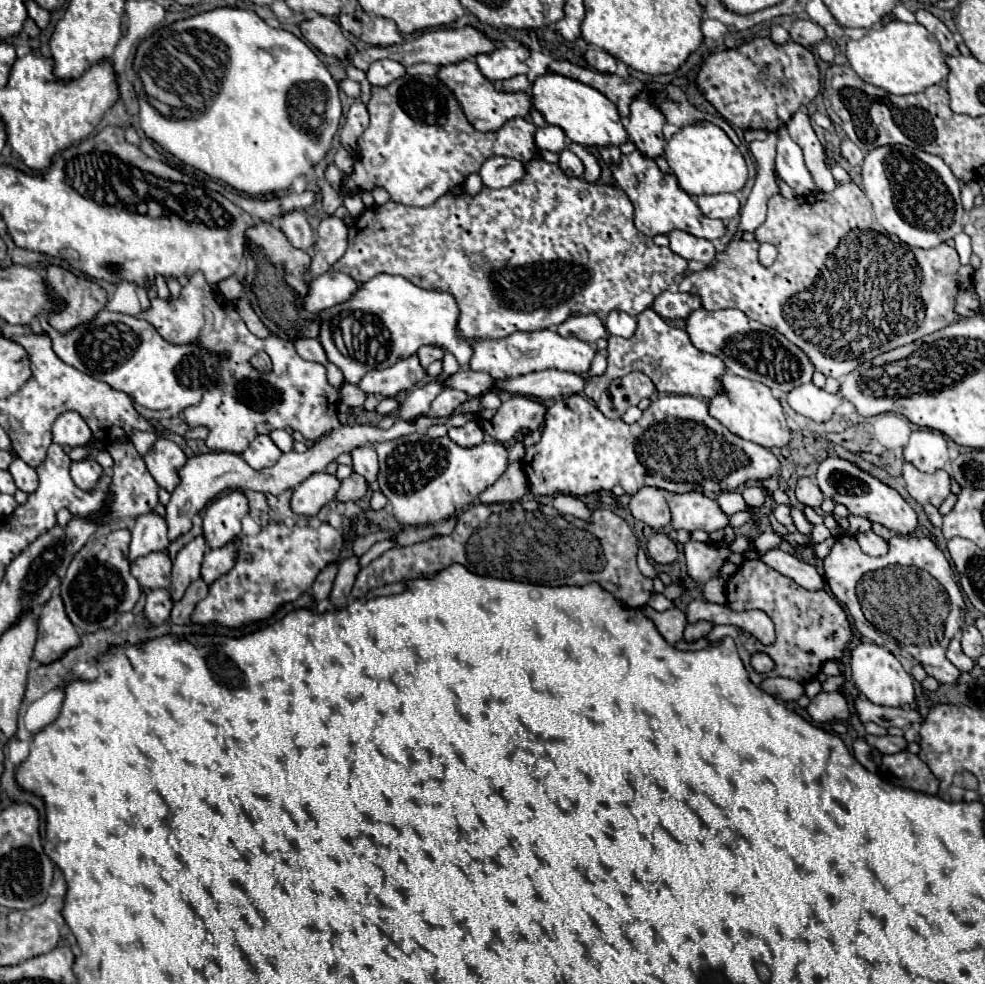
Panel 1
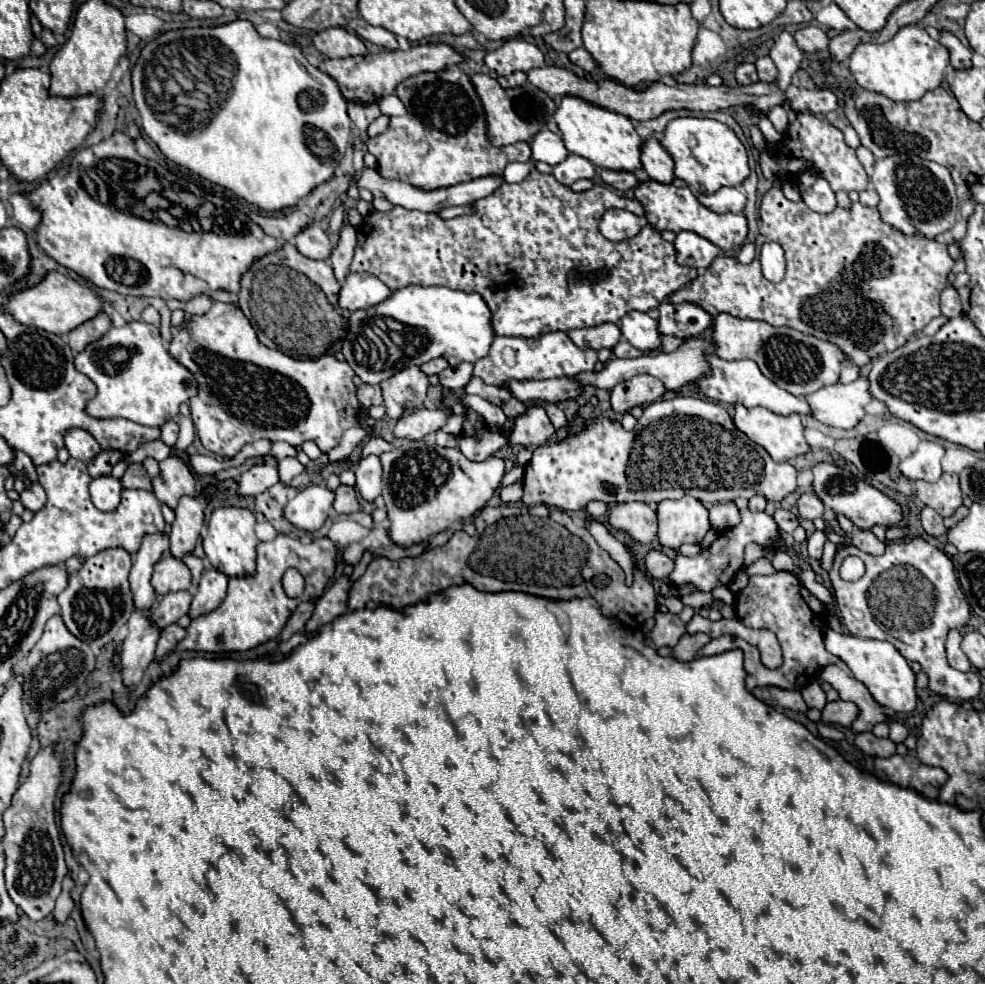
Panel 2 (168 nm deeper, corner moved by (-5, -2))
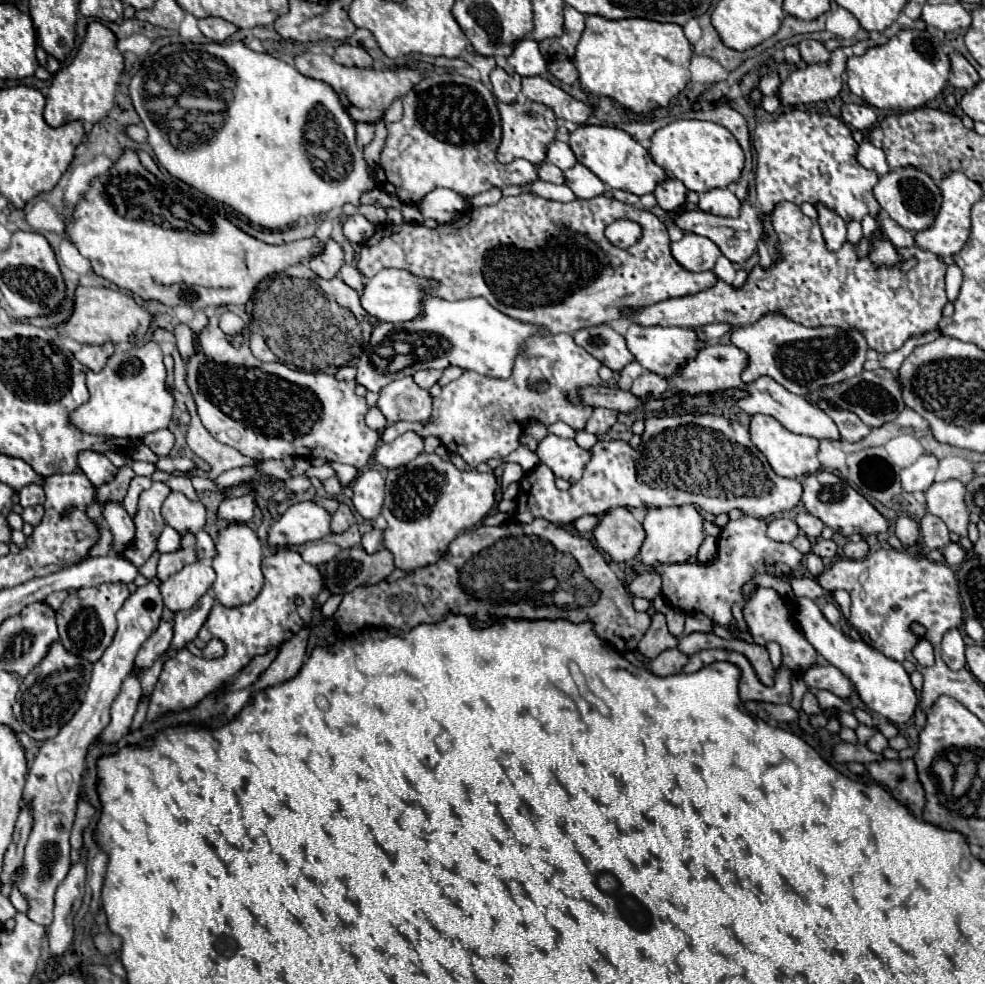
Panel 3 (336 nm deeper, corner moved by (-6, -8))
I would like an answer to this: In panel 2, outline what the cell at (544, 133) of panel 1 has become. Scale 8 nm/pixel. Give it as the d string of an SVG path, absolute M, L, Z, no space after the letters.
M544 127L544 131L540 131L536 135L536 139L532 139L530 143L532 147L532 161L544 161L548 165L558 165L568 157L568 149L564 147L564 141L560 139L560 135L552 133L548 127Z

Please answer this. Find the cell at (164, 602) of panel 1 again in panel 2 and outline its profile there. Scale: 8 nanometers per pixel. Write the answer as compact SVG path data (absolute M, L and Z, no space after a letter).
M150 611L144 615L132 615L128 621L128 637L122 643L122 681L128 689L134 689L146 667L154 659L154 649L160 631L148 623Z

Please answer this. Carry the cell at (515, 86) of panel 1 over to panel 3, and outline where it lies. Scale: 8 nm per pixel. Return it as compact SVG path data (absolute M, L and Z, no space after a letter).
M497 67L491 73L491 85L493 85L493 95L503 101L503 103L511 103L519 97L521 91L521 77L517 77L517 73L507 73L505 69Z

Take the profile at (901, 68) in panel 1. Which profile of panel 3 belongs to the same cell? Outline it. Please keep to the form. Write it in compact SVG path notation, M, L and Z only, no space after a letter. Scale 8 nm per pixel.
M903 29L885 45L871 47L861 57L849 57L847 83L851 91L871 107L911 111L923 107L945 89L949 67L949 57L943 53L939 41L931 33Z

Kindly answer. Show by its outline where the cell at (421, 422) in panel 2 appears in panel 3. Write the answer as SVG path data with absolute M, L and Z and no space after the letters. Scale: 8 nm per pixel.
M407 431L403 433L401 437L397 437L395 441L391 443L381 443L377 447L377 453L375 453L375 459L387 467L387 469L393 469L393 467L401 467L401 465L407 465L413 457L417 457L419 453L423 453L423 439L417 437L417 433L413 431Z

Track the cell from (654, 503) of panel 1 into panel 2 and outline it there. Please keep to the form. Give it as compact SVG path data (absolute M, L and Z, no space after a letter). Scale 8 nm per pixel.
M620 503L610 509L610 525L618 531L624 531L630 539L648 545L656 539L658 523L656 523L656 509L654 505L646 503Z

